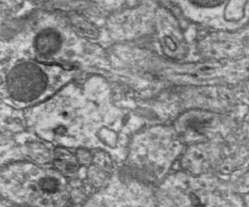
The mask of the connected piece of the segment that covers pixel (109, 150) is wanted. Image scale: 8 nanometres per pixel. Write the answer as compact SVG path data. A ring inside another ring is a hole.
M97 74L88 76L83 82L68 82L50 98L22 110L27 129L48 146L101 150L109 155L116 166L121 166L127 158L132 135L162 122L157 118L141 116L128 108L118 107L111 100L112 86Z

